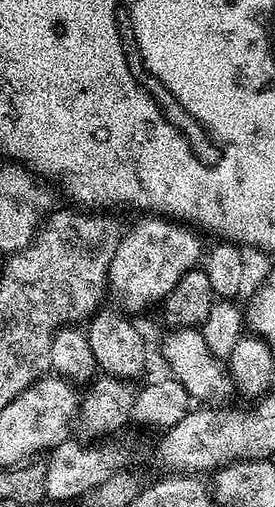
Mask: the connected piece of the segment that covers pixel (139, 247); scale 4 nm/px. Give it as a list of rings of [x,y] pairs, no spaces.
[[[144,217],[141,223],[136,223],[132,228],[125,230],[120,237],[120,244],[110,261],[108,270],[107,290],[114,298],[120,299],[125,307],[125,312],[144,311],[151,303],[163,304],[164,298],[178,285],[178,281],[190,270],[193,270],[201,262],[200,239],[201,236],[195,230],[181,225],[171,219],[163,217]]]

